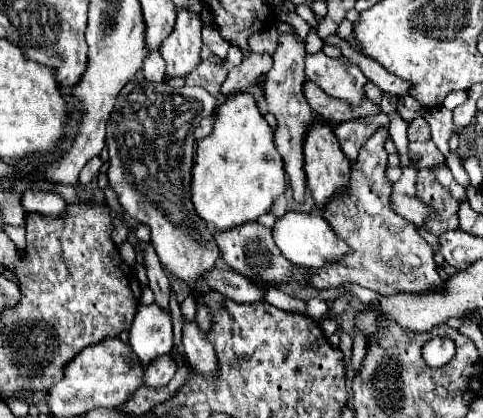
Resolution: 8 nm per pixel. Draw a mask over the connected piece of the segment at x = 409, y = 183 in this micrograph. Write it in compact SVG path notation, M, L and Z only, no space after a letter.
M402 167L402 177L400 177L400 181L394 183L392 201L394 201L394 209L398 209L398 213L402 213L404 217L410 217L410 221L414 221L418 227L424 227L424 223L430 217L434 217L436 211L432 205L424 203L416 195L414 169L416 167Z

